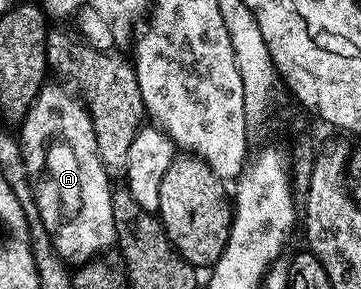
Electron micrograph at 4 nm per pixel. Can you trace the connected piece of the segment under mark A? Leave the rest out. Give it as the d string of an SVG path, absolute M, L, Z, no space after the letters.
M45 82L40 87L35 102L18 125L18 139L26 170L29 172L31 168L36 168L36 172L48 171L48 176L44 176L44 180L36 180L32 193L42 222L48 233L52 235L54 250L65 264L79 266L107 253L104 251L111 244L113 247L117 243L118 237L114 230L114 210L112 209L114 184L108 181L111 180L110 174L102 166L102 158L98 154L98 142L94 138L94 122L90 118L88 107L79 95L74 94L71 87L60 84Z

